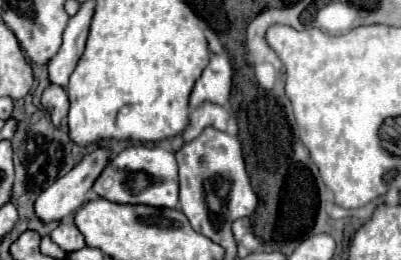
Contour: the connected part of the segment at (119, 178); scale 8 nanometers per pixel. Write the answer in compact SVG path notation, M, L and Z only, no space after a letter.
M129 146L113 160L109 160L101 176L95 180L93 190L99 198L105 198L115 204L147 204L157 208L175 208L179 200L175 156L165 146Z

